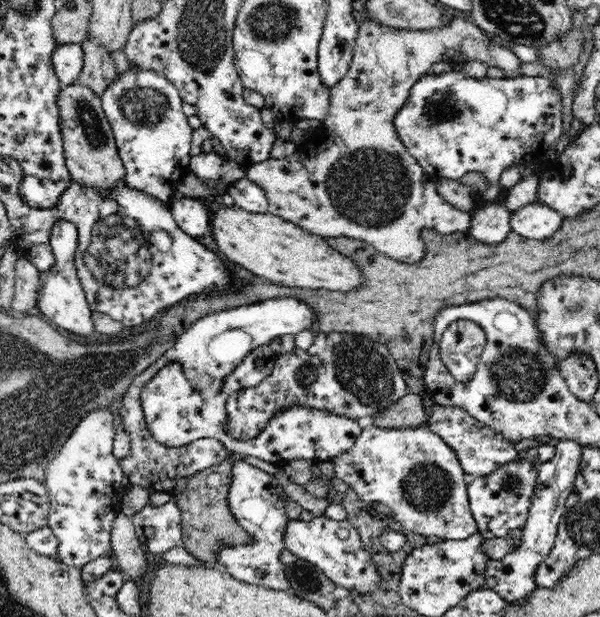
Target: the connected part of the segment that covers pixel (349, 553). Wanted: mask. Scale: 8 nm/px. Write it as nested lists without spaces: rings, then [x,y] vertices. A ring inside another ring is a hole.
[[[326,515],[314,517],[309,522],[302,519],[288,520],[284,546],[298,559],[304,559],[316,565],[335,586],[342,586],[349,592],[364,595],[374,592],[380,583],[380,573],[372,561],[371,553],[364,548],[363,541],[356,528],[346,519],[332,520]],[[338,530],[346,530],[348,538],[338,538]]]

